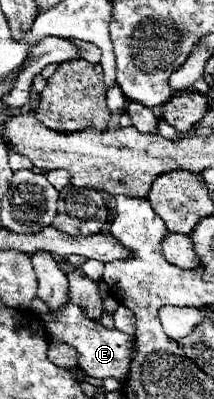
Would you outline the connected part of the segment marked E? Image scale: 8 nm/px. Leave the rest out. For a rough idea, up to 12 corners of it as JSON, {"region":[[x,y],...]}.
{"region":[[79,306],[41,316],[53,342],[77,350],[93,378],[125,380],[133,336]]}

